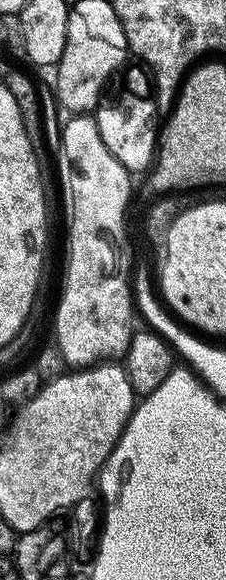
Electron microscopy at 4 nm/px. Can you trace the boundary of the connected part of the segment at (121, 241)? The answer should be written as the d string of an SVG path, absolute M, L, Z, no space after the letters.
M74 113L69 116L70 120L62 127L62 140L58 143L58 155L56 151L56 163L58 159L58 179L62 182L62 195L66 198L66 207L70 210L70 252L66 255L66 280L62 283L62 296L58 299L58 312L54 315L54 335L56 346L63 355L65 362L71 368L81 369L84 367L92 367L103 361L114 361L119 357L125 356L130 337L132 334L132 326L130 322L136 319L136 304L132 294L132 262L130 263L130 243L126 240L126 206L130 203L130 179L131 172L124 169L124 165L120 165L120 161L116 161L116 157L112 157L112 153L108 153L108 145L104 145L104 141L100 137L100 129L98 128L97 118L90 113Z

